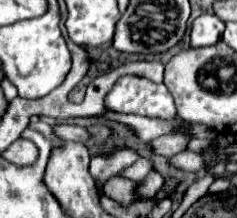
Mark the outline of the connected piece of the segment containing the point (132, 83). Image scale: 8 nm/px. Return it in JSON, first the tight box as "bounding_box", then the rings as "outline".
{"bounding_box":[106,76,176,118],"outline":[[[138,76],[120,78],[106,96],[106,106],[114,112],[134,112],[152,118],[176,118],[176,106],[168,94],[168,88]]]}

